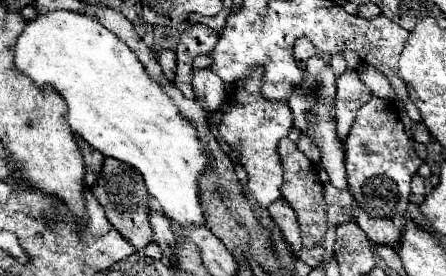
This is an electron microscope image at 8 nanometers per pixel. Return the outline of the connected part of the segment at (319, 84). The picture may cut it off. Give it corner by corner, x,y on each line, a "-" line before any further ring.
310,57
304,65
304,79
290,95
288,105
294,115
294,127
298,127
320,149
322,157
320,165
326,169
330,183
336,189
348,189
346,171
344,171
344,143
338,141
334,125
334,93
336,93
336,77
332,67
322,57

